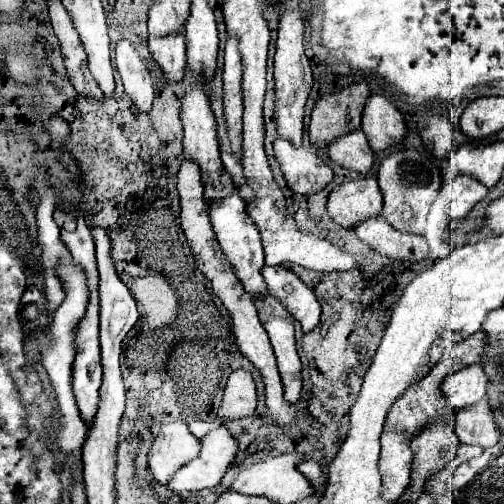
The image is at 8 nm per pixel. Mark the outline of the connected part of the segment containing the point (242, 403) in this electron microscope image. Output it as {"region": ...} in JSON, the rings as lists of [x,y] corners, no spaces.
{"region":[[[234,370],[228,378],[218,416],[236,420],[252,416],[254,410],[256,410],[256,384],[246,370]]]}

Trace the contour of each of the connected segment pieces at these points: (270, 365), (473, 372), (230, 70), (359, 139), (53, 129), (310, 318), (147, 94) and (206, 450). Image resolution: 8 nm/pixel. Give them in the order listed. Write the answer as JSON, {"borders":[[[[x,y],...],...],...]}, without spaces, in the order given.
{"borders":[[[[184,160],[178,172],[178,194],[180,194],[180,204],[182,204],[182,212],[180,212],[180,220],[182,220],[182,230],[186,234],[186,240],[192,248],[196,266],[202,270],[202,274],[212,282],[212,290],[216,292],[216,296],[222,300],[222,304],[226,306],[226,310],[232,316],[232,324],[234,324],[234,338],[236,338],[236,346],[238,350],[254,364],[254,368],[258,370],[262,382],[264,382],[264,404],[268,410],[268,416],[272,418],[272,422],[280,428],[290,428],[290,424],[294,422],[292,414],[290,414],[290,404],[282,398],[282,384],[280,384],[280,376],[278,376],[278,368],[274,362],[274,352],[270,346],[270,340],[264,332],[262,322],[258,320],[256,314],[256,306],[254,306],[254,298],[242,288],[234,266],[230,264],[230,260],[226,258],[226,254],[222,252],[214,230],[210,226],[210,218],[208,218],[208,204],[204,200],[204,186],[200,180],[200,168],[196,162],[192,160]]],[[[472,364],[456,374],[450,374],[444,380],[442,388],[444,388],[450,404],[456,410],[460,410],[460,408],[476,404],[478,400],[484,398],[486,388],[488,388],[488,378],[480,364]]],[[[228,36],[224,56],[224,118],[228,124],[228,138],[234,154],[242,148],[242,56],[238,38]]],[[[362,130],[348,132],[326,146],[326,152],[332,162],[354,170],[354,172],[368,172],[372,168],[374,152],[364,136]]],[[[54,116],[54,118],[50,118],[50,120],[46,122],[46,130],[52,134],[52,148],[54,148],[54,150],[62,150],[62,144],[64,144],[68,132],[70,132],[68,124],[66,124],[62,118]]],[[[264,266],[262,276],[268,284],[268,292],[272,292],[302,324],[304,334],[318,326],[322,314],[320,304],[314,292],[308,286],[304,286],[298,276],[294,276],[282,266]]],[[[126,38],[116,44],[116,68],[122,76],[126,94],[134,100],[134,104],[142,112],[148,112],[152,106],[152,98],[154,98],[150,70],[146,62],[140,58],[136,46]]],[[[224,426],[208,432],[200,444],[200,456],[184,464],[184,468],[176,470],[176,474],[170,478],[170,490],[184,492],[218,486],[238,450],[236,440]]]]}

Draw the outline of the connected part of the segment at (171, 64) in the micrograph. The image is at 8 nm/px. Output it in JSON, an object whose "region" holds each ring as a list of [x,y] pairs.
{"region":[[[184,30],[172,32],[168,36],[150,36],[148,48],[152,52],[152,58],[158,62],[158,66],[164,70],[164,74],[178,82],[184,76],[186,68],[186,42],[184,42]]]}

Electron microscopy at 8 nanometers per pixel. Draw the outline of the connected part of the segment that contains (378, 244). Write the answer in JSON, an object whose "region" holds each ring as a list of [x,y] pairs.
{"region":[[[374,216],[362,220],[354,228],[356,236],[372,246],[376,252],[394,258],[394,260],[422,260],[428,256],[428,244],[422,236],[410,234],[410,232],[400,232],[392,228],[384,216]]]}

